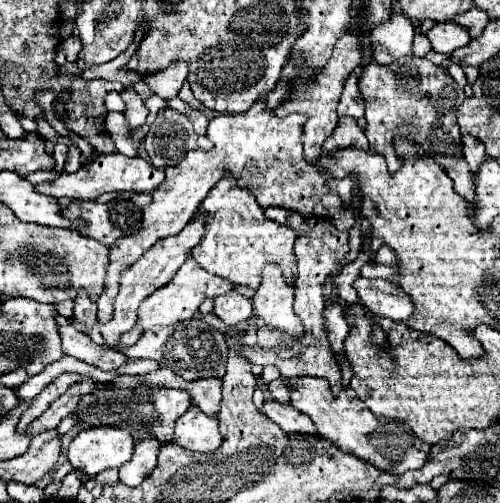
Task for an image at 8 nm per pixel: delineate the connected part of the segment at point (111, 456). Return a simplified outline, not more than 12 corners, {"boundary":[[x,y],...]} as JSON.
{"boundary":[[91,427],[69,445],[73,467],[87,475],[119,469],[133,437],[117,427]]}

